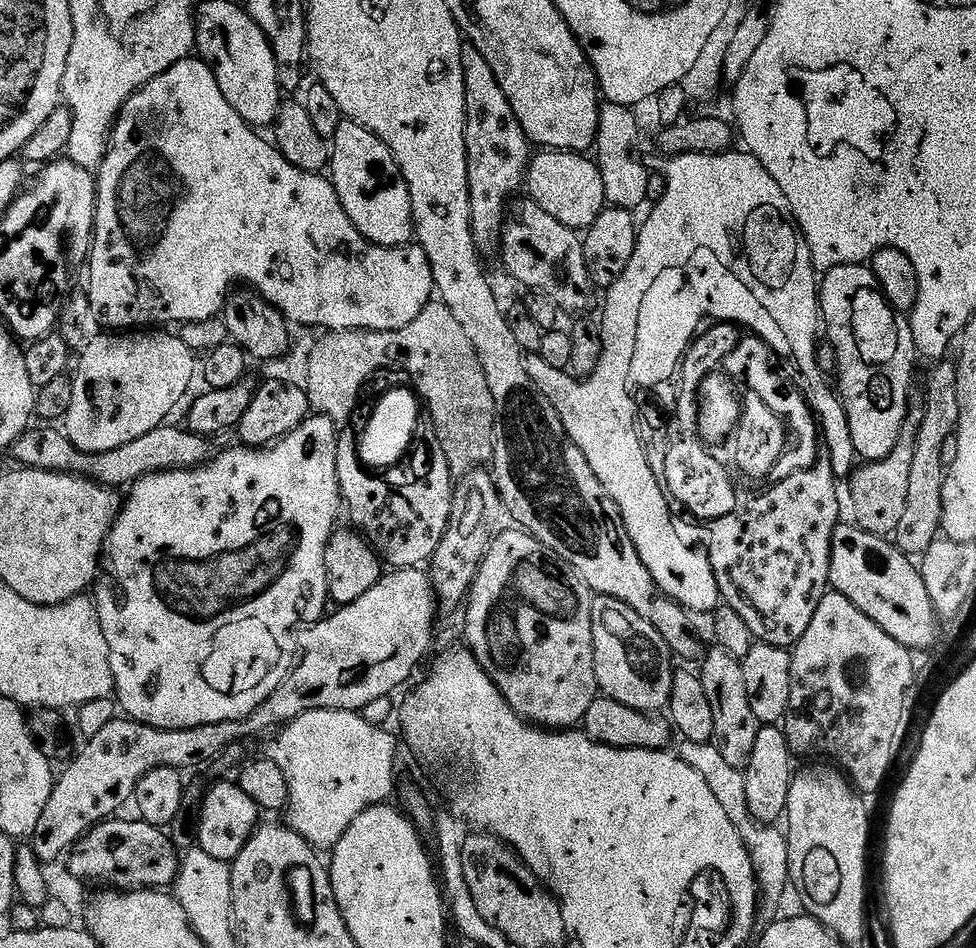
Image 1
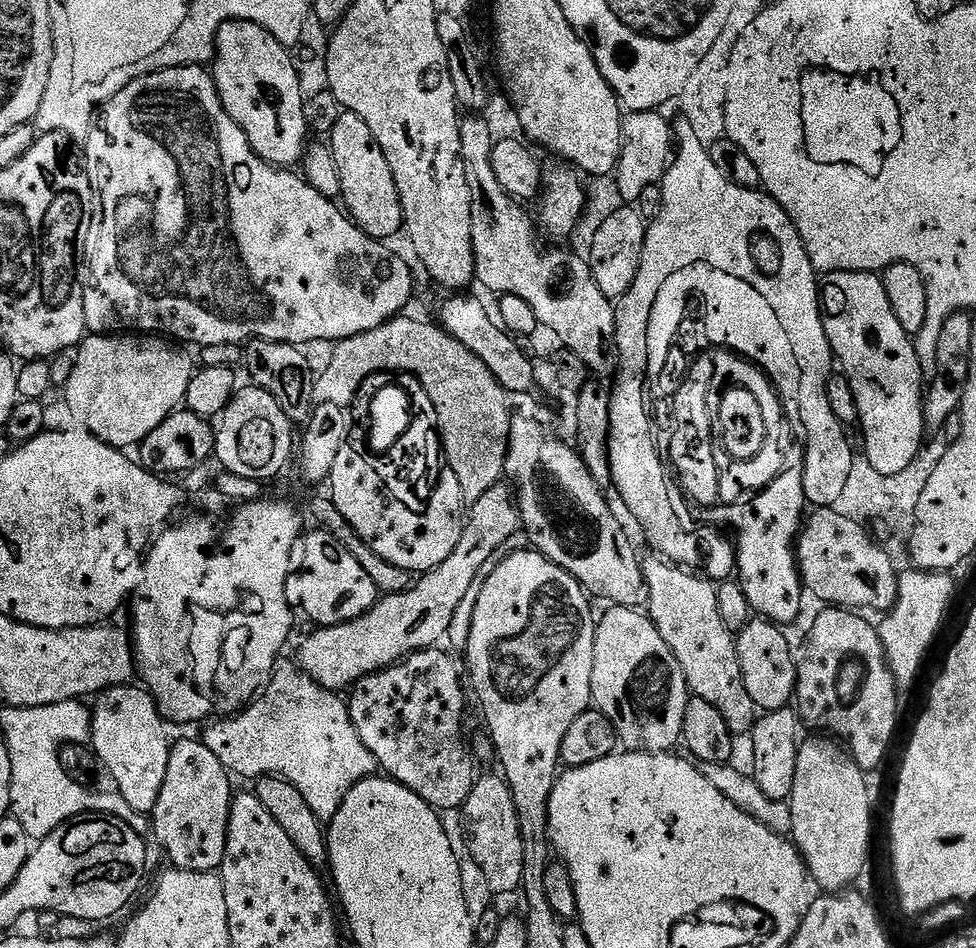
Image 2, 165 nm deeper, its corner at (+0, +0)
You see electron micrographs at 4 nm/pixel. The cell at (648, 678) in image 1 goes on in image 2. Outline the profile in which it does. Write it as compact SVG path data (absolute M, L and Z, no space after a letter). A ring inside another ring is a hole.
M612 606L607 610L604 617L599 617L594 638L592 704L615 725L619 743L625 749L671 753L684 735L686 706L690 699L682 666L678 666L678 658L674 658L670 646L666 646L662 634L653 626L651 616L636 608Z

